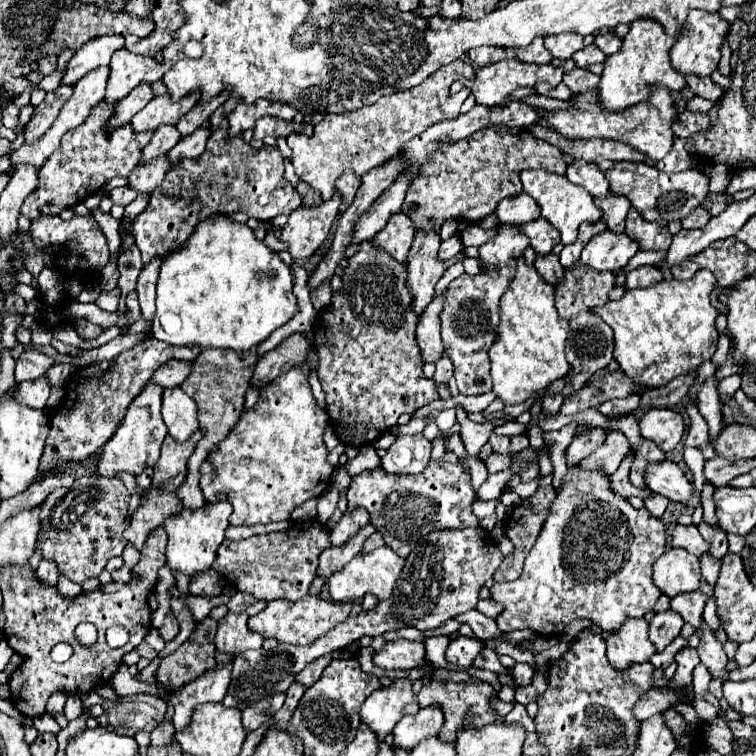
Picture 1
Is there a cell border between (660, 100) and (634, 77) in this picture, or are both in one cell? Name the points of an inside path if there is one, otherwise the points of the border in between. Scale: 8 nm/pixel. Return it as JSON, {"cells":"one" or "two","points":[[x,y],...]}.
{"cells":"two","points":[[612,111],[621,112],[630,106],[645,102],[651,96],[650,89],[653,85],[662,85],[673,94]]}

